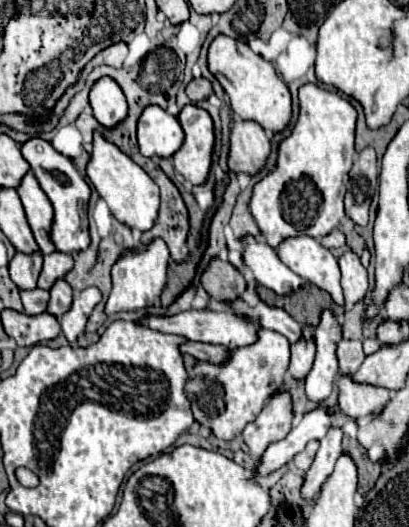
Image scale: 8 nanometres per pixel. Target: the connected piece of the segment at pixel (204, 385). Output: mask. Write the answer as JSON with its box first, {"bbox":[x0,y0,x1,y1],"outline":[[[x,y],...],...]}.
{"bbox":[186,329,288,439],"outline":[[[258,329],[258,339],[250,347],[232,349],[224,363],[208,363],[196,359],[192,373],[186,379],[186,397],[190,399],[196,423],[208,427],[218,439],[234,439],[250,421],[258,417],[274,387],[282,385],[288,363],[288,339],[270,329]]]}

